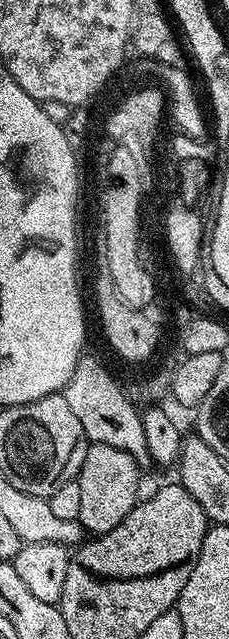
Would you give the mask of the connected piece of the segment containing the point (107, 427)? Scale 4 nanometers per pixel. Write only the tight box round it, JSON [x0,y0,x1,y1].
[61,354,148,462]

